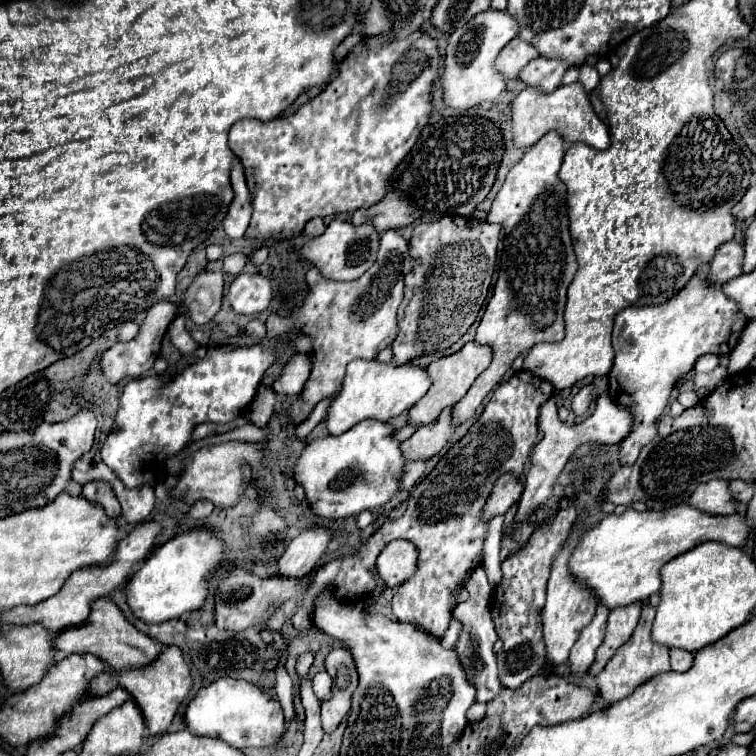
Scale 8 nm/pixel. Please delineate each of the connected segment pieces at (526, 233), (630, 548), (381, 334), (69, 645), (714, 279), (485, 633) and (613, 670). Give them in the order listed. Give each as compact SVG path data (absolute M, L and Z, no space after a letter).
M556 131L544 135L524 153L522 161L512 167L504 187L494 199L492 211L488 213L488 223L504 227L504 257L500 259L498 281L476 329L474 343L490 347L494 359L474 381L474 387L470 387L470 391L454 405L454 427L462 425L476 413L478 405L502 381L504 373L520 353L526 353L542 341L564 339L566 291L578 267L568 229L564 183L558 179L564 153L566 141Z
M686 503L666 509L666 511L642 511L642 513L628 507L622 515L616 515L616 513L606 515L596 527L592 527L592 529L584 531L584 535L580 535L580 541L576 543L576 547L570 555L568 569L574 575L574 579L578 579L582 585L592 589L598 603L606 605L608 609L616 609L622 605L630 605L634 601L646 601L652 593L658 593L660 585L662 585L660 573L658 573L660 567L664 563L668 563L670 559L678 557L680 553L686 553L704 541L718 541L724 545L742 547L748 533L750 533L750 525L748 525L746 517L736 515L736 513L728 515L728 517L718 517L718 515L702 513Z
M386 231L380 237L376 263L356 281L332 281L322 277L314 267L306 273L308 295L288 315L272 313L266 321L268 337L278 337L288 331L300 331L312 337L312 373L300 397L288 409L288 423L300 425L322 399L334 397L340 391L346 365L352 359L374 359L382 349L392 345L398 333L396 311L402 301L404 275L414 267L408 255L408 241L400 231Z
M96 599L96 603L92 603L92 611L88 619L82 625L64 629L56 635L56 651L60 651L60 655L92 653L114 671L122 671L130 667L144 667L152 663L162 653L164 647L166 645L150 639L148 635L138 631L132 623L128 623L122 611L110 599Z
M736 241L724 243L716 251L716 255L708 267L708 283L710 285L716 285L716 283L722 285L722 283L730 281L732 277L742 275L742 271L740 271L742 255L744 255L744 249L740 243L736 243Z
M474 569L472 575L466 579L464 587L470 593L470 597L454 609L456 619L464 625L462 631L460 631L460 637L456 641L456 653L458 653L458 659L464 667L468 681L476 687L476 701L488 703L490 699L494 699L502 691L502 683L498 679L498 669L496 669L496 657L494 657L494 651L492 651L494 643L498 641L494 623L492 623L492 615L490 615L492 585L488 583L484 569Z
M644 603L644 611L640 617L640 623L632 635L630 641L626 641L618 653L608 661L608 665L604 667L602 673L596 675L596 685L598 685L598 695L606 701L606 703L616 703L620 699L624 699L626 695L630 695L638 685L646 683L648 679L652 679L658 673L666 673L670 671L670 659L668 659L668 647L654 643L650 637L650 627L654 621L654 613L656 609L648 603Z

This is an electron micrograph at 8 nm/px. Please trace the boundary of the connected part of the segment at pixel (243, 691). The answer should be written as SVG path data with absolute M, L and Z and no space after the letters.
M218 679L208 687L198 689L190 699L184 715L184 723L190 733L222 739L234 749L242 747L270 747L280 741L284 731L284 713L276 699L270 693L258 689L256 685L240 679Z

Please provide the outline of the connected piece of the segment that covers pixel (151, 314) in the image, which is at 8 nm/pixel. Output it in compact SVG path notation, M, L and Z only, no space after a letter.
M158 301L156 305L152 305L148 309L148 315L144 319L144 323L140 325L140 331L138 335L128 341L128 343L116 343L112 345L108 351L104 351L102 359L100 359L100 369L102 373L108 377L108 381L112 383L120 383L122 379L126 377L136 377L136 375L142 375L146 373L154 361L158 359L160 355L160 345L162 345L162 339L166 335L166 329L170 325L170 321L178 315L178 303L170 303L170 301Z

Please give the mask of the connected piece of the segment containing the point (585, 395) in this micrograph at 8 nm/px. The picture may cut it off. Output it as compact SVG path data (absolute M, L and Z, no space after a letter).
M588 385L588 387L582 387L574 397L572 397L572 403L570 403L570 409L576 413L576 415L582 415L588 411L588 405L590 405L590 399L594 395L594 389Z

